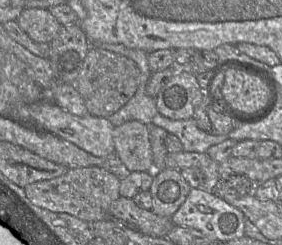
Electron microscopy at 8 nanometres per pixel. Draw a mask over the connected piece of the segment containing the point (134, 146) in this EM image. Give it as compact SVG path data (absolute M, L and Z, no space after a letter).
M137 120L114 127L115 154L130 172L153 170L148 125Z

